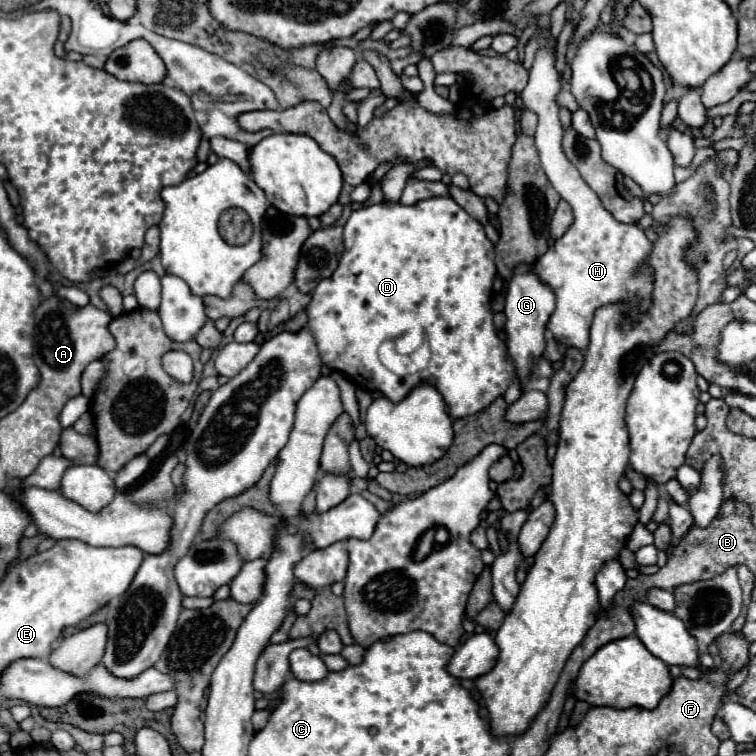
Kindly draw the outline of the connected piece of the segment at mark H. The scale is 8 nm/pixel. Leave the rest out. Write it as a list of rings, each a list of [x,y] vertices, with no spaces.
[[[542,47],[538,51],[536,61],[530,69],[528,85],[524,87],[520,97],[530,111],[538,113],[536,147],[540,153],[540,163],[552,187],[572,207],[574,223],[534,263],[534,273],[556,295],[556,309],[550,315],[548,329],[566,347],[578,347],[584,351],[588,347],[592,317],[598,307],[608,303],[618,303],[624,299],[638,299],[642,301],[642,309],[648,307],[652,277],[648,269],[644,269],[640,275],[636,275],[636,271],[646,261],[652,243],[648,241],[644,231],[638,229],[638,225],[626,225],[616,221],[604,209],[598,195],[580,177],[578,169],[566,159],[562,151],[564,129],[558,121],[558,105],[556,105],[556,93],[560,91],[560,83],[558,83],[558,71],[554,67],[554,61],[556,57],[548,47]]]

